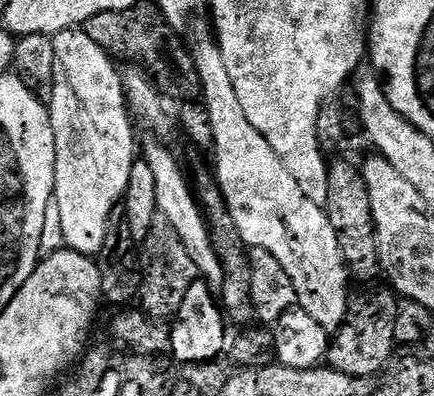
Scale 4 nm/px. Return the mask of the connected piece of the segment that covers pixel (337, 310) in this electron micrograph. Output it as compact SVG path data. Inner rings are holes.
M197 16L192 19L189 29L191 34L187 42L196 71L199 72L202 86L202 103L211 120L211 128L215 133L213 156L217 162L215 169L215 181L221 189L221 195L225 197L225 203L229 209L231 220L235 220L235 228L239 232L241 241L246 247L266 250L283 264L283 272L291 276L291 284L295 284L297 293L297 306L307 312L318 324L330 332L341 329L345 317L349 315L349 282L351 275L348 266L345 265L345 257L339 248L339 240L335 236L335 228L331 228L331 220L325 215L322 207L316 206L307 196L303 196L303 188L295 184L295 176L287 172L283 160L279 160L277 153L271 148L267 140L257 130L251 120L247 120L243 108L239 105L239 96L235 96L235 84L231 84L231 76L227 76L227 64L223 64L222 50L217 44L215 30L212 21L205 16Z

